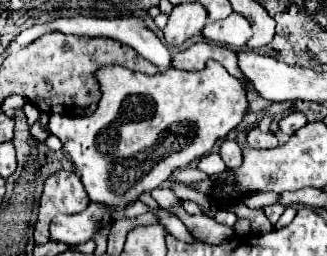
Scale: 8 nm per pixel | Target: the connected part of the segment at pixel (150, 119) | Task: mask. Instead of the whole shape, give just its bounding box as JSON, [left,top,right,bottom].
[49,61,247,231]

